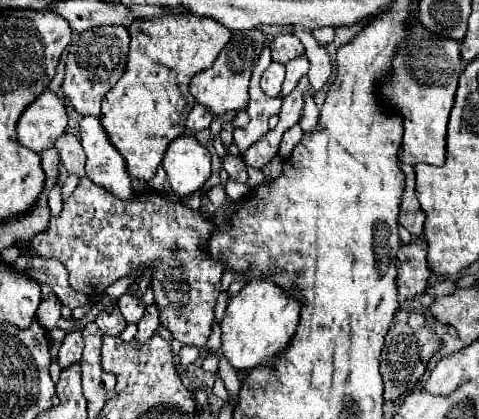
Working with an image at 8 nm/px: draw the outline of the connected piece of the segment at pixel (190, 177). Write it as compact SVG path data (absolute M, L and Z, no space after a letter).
M184 134L170 142L162 166L176 196L194 194L210 178L210 152L194 136Z

